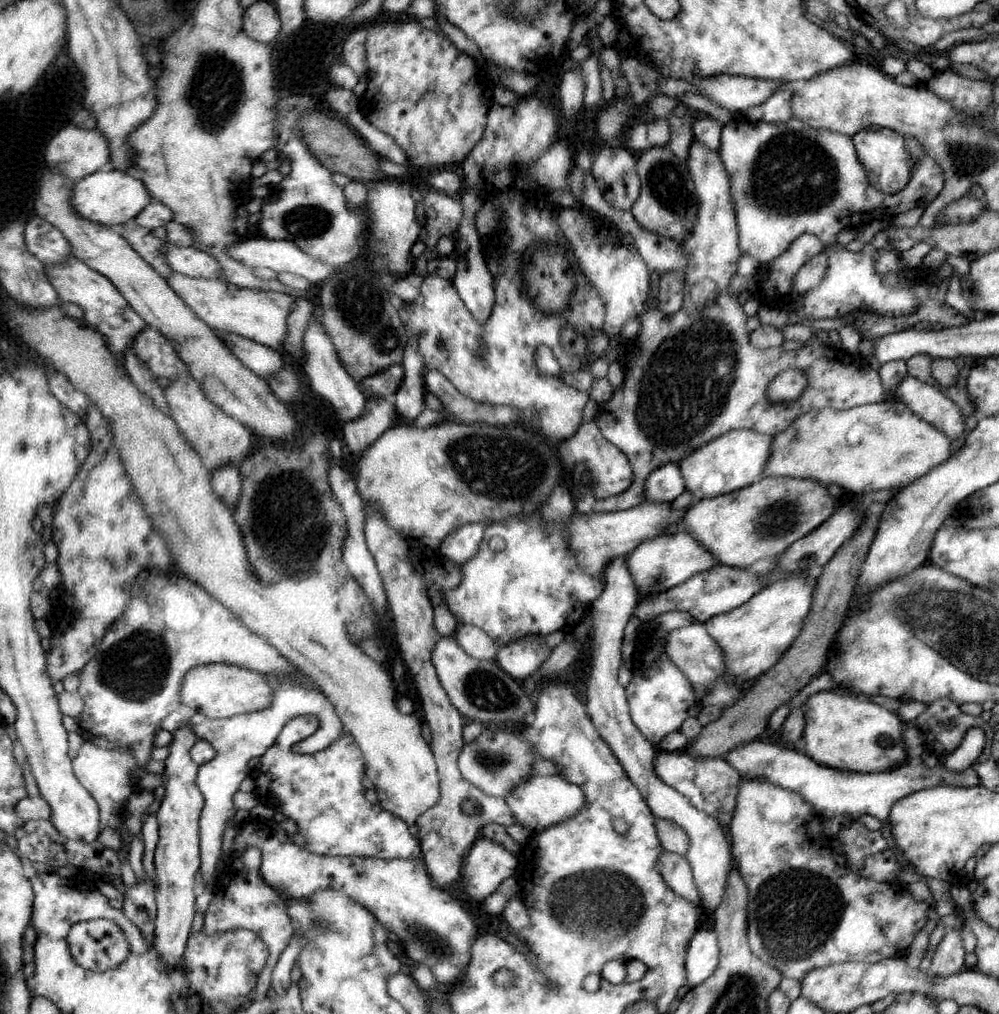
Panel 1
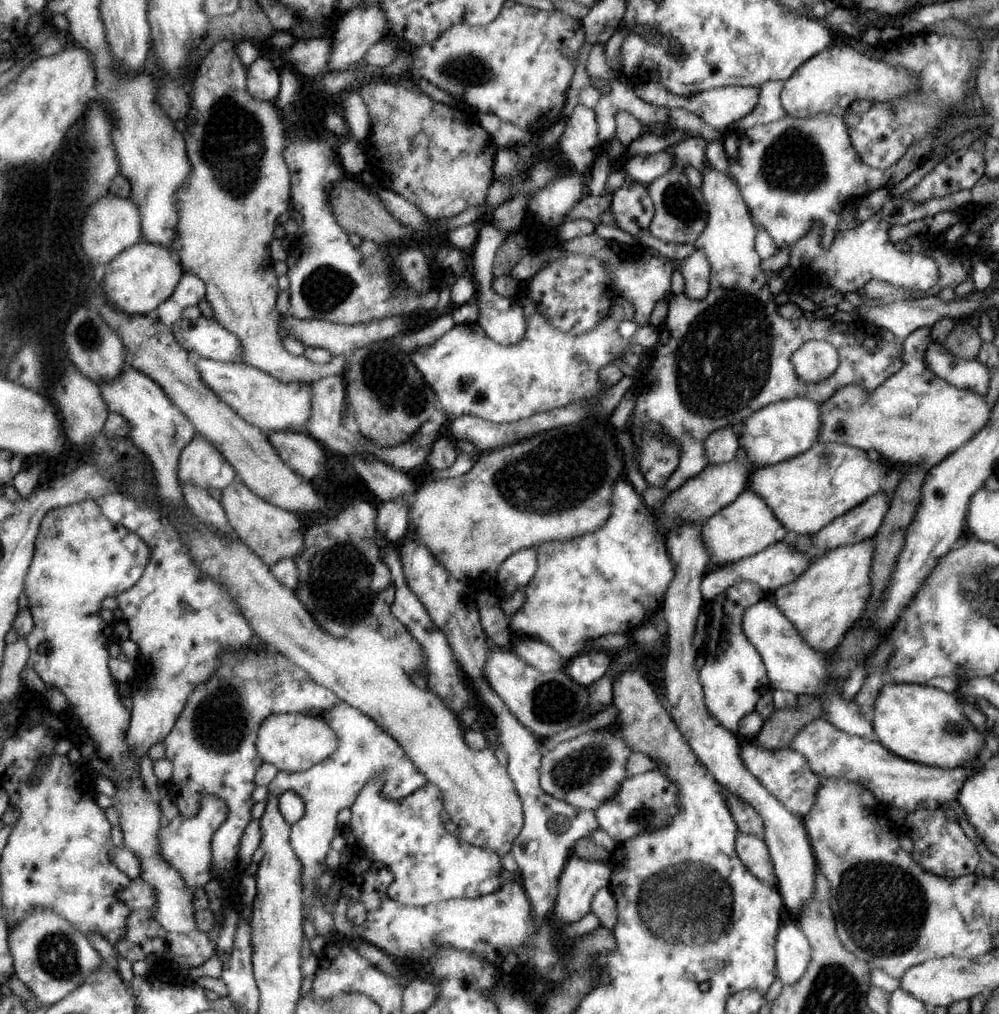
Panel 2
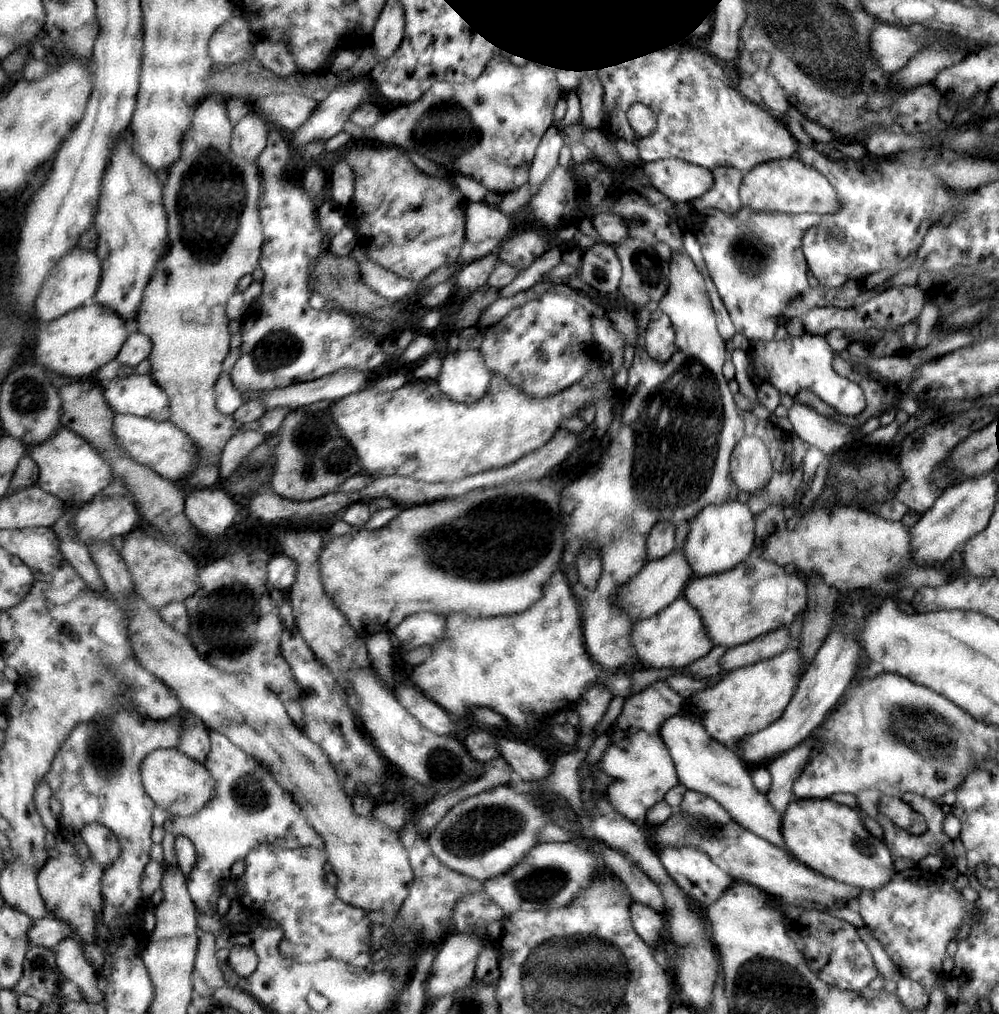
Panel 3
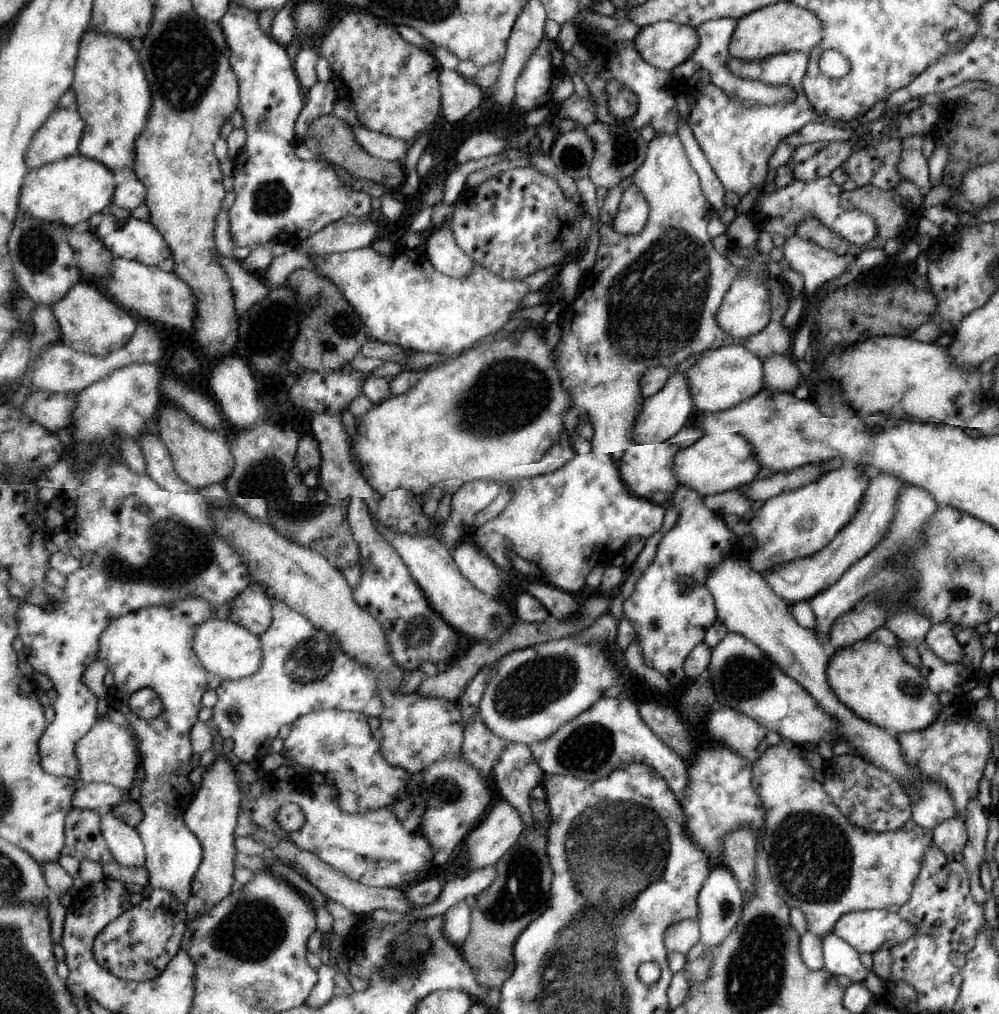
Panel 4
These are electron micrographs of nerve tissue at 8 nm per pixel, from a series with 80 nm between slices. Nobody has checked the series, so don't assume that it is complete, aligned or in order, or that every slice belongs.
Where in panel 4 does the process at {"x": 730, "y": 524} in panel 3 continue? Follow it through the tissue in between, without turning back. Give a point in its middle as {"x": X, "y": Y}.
{"x": 723, "y": 377}

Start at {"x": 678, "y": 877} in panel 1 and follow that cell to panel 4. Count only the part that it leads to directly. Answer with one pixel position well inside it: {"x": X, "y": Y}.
{"x": 611, "y": 733}

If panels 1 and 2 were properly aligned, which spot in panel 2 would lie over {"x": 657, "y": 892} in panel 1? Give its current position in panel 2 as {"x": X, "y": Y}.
{"x": 741, "y": 882}

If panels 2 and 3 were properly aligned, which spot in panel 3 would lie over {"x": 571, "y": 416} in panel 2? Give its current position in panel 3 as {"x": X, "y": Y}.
{"x": 515, "y": 477}

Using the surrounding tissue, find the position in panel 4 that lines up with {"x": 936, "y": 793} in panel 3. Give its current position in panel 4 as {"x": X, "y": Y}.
{"x": 980, "y": 625}

